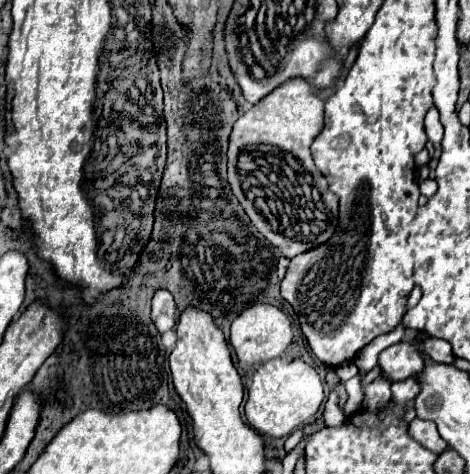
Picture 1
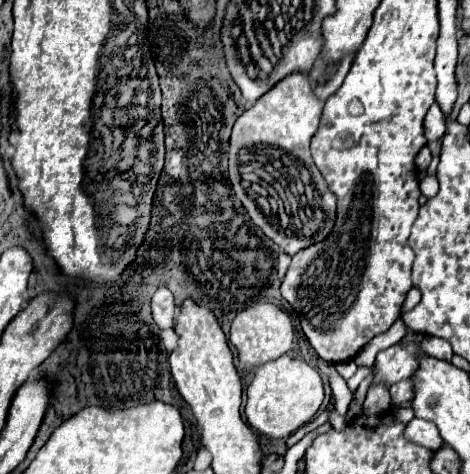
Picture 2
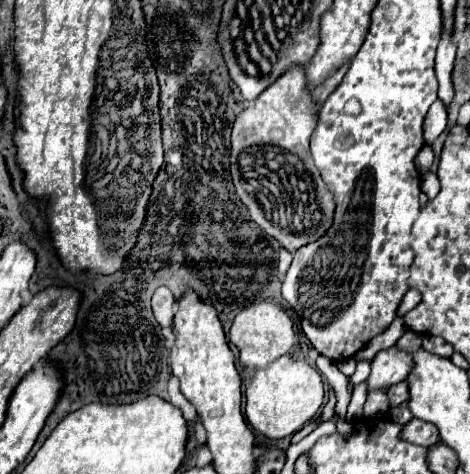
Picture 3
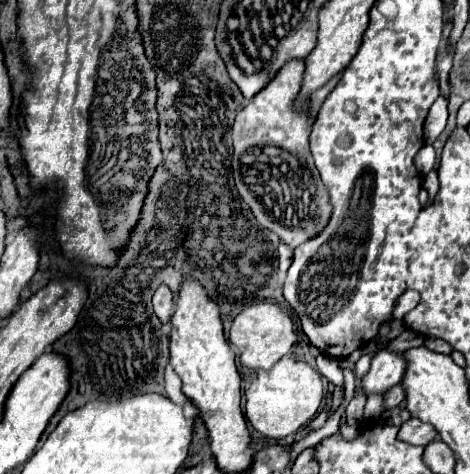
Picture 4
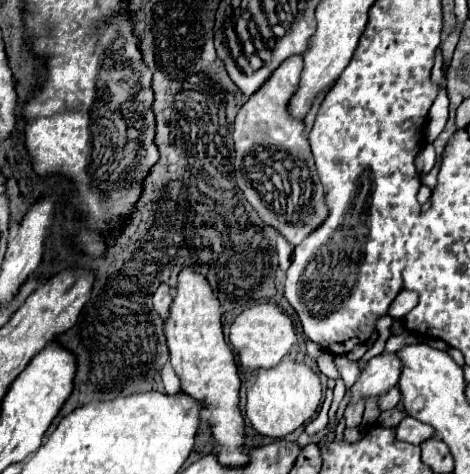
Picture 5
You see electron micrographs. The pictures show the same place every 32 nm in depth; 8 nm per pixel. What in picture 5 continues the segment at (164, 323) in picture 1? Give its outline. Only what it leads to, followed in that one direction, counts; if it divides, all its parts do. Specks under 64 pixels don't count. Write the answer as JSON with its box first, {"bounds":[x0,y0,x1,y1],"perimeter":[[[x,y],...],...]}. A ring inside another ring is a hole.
{"bounds":[154,284,172,318],"perimeter":[[[160,284],[158,290],[154,292],[154,310],[166,318],[168,316],[168,310],[170,310],[170,304],[172,304],[172,296],[170,296],[170,286],[168,284]]]}

